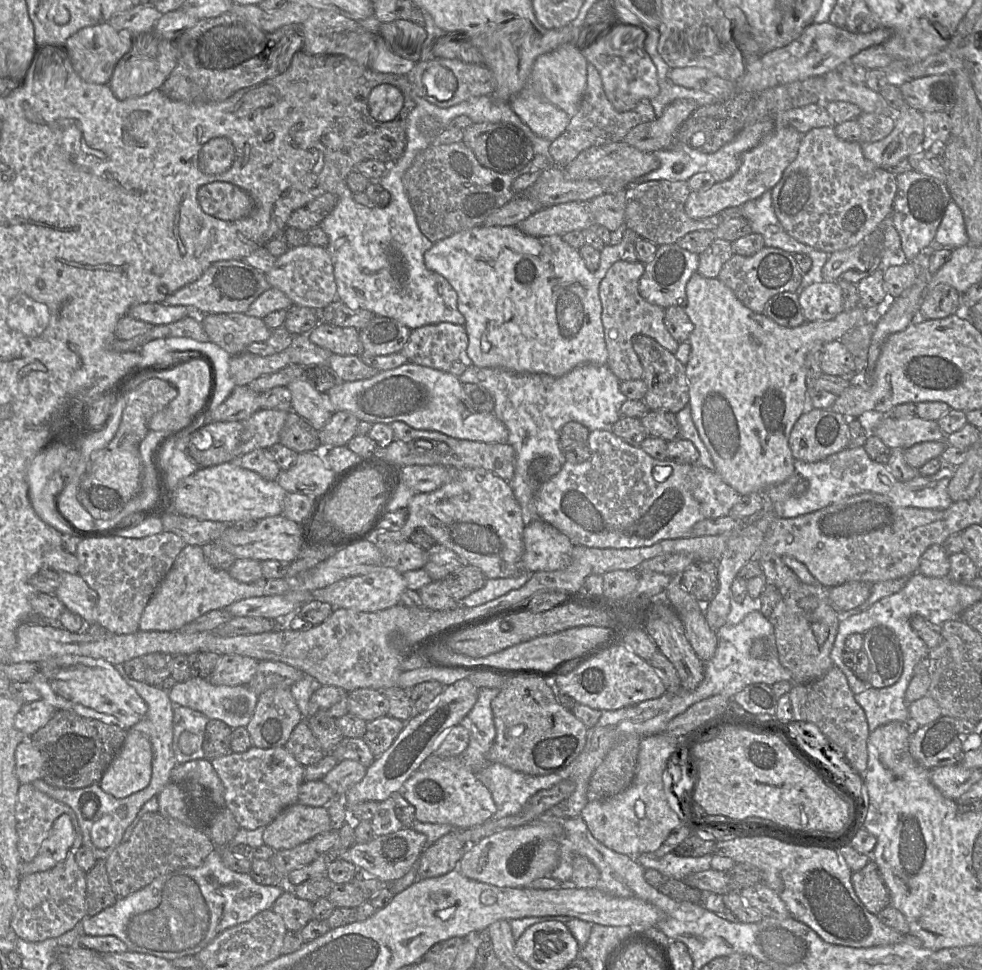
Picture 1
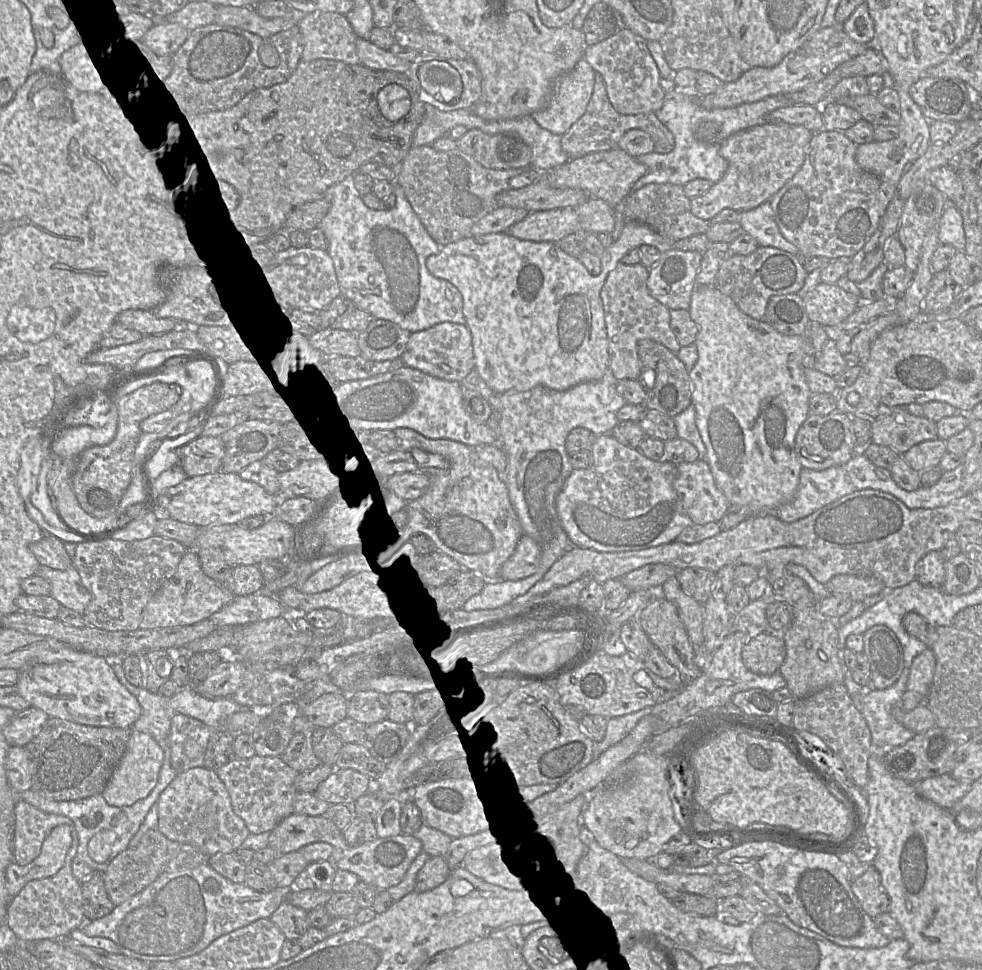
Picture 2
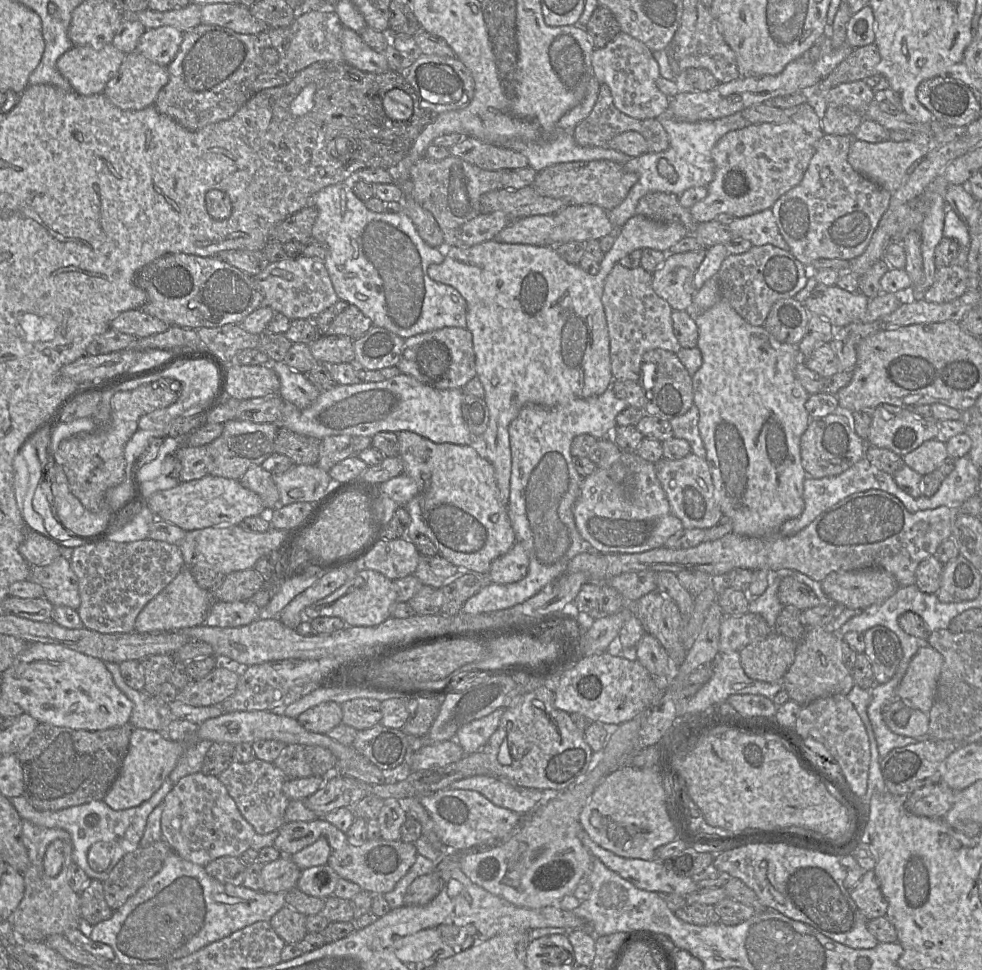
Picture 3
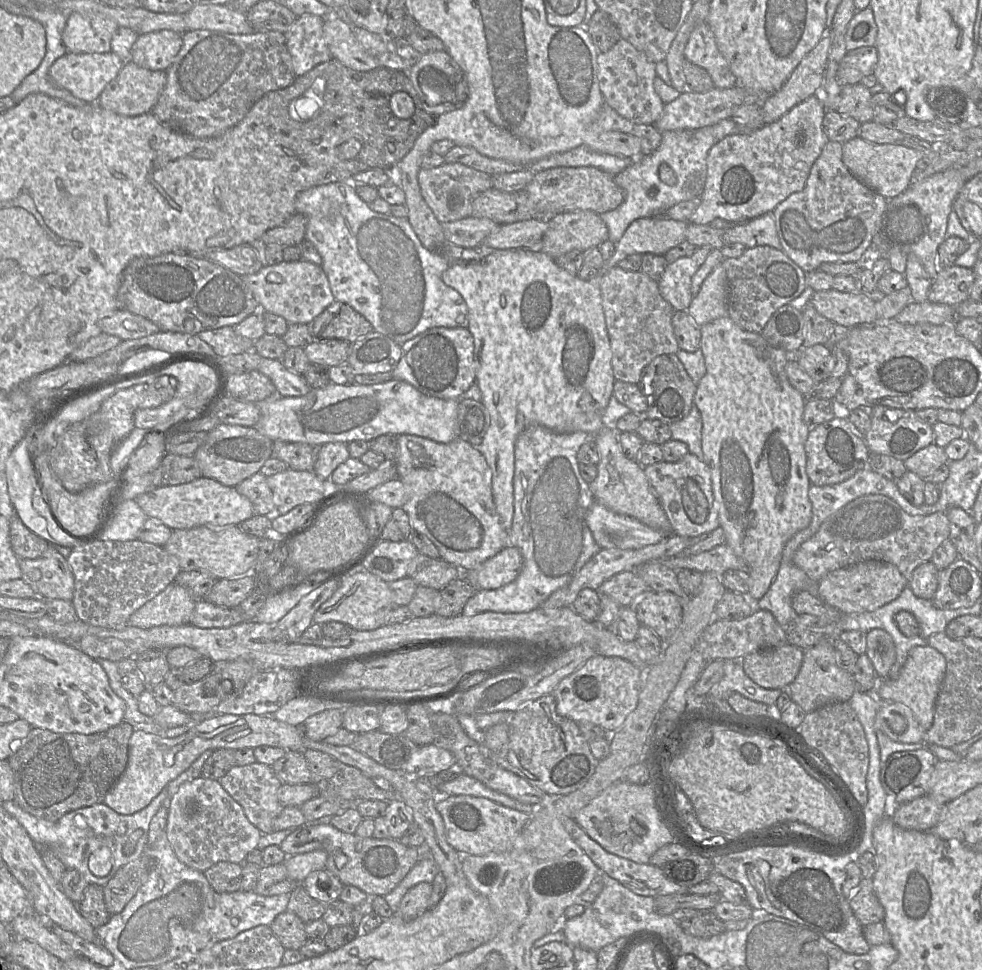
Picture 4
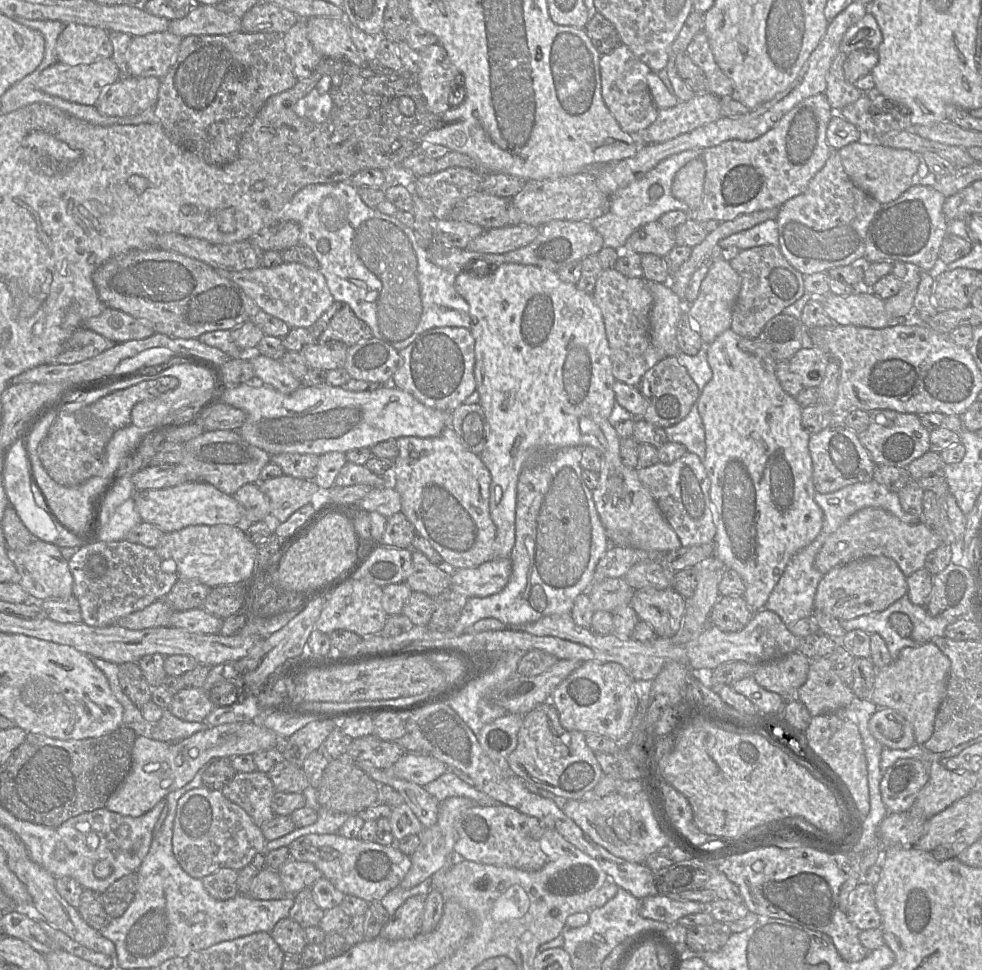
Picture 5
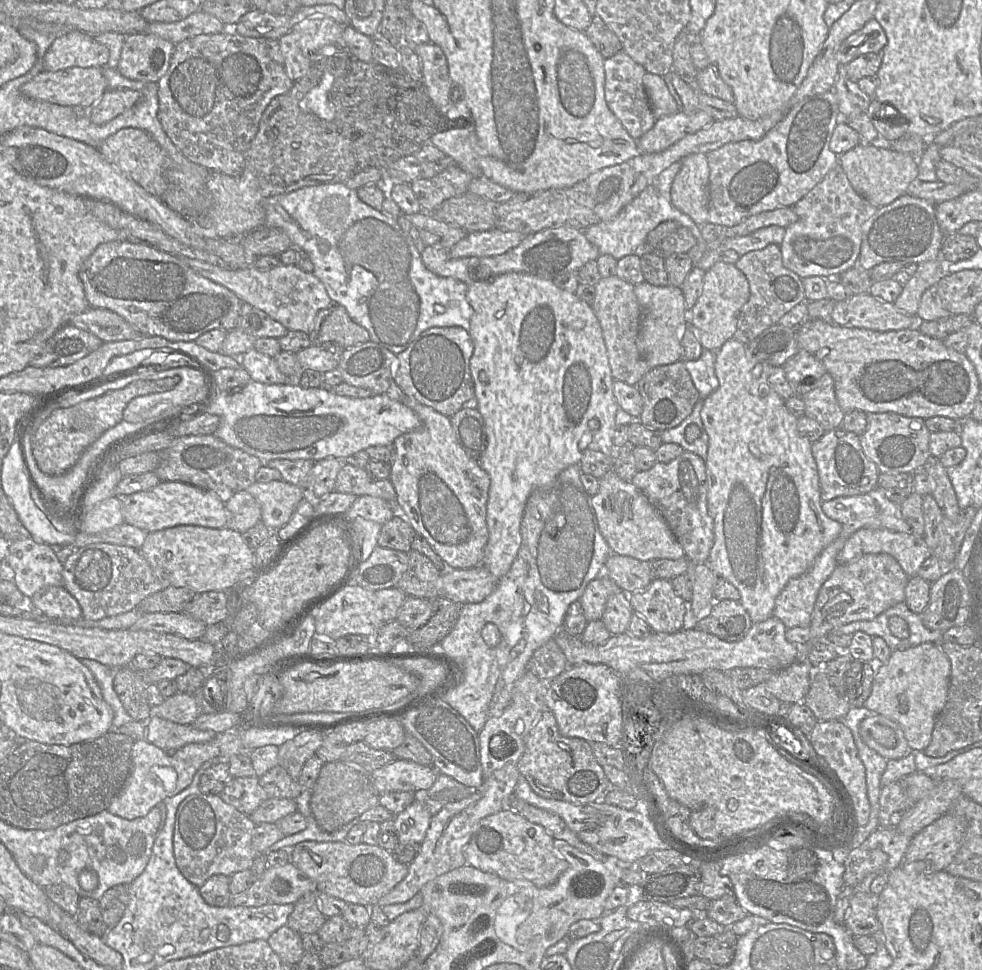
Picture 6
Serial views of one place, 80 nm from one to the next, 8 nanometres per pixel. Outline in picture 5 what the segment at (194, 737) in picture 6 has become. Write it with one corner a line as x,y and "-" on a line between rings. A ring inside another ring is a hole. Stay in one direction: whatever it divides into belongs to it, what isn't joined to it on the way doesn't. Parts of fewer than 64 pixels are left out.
163,709
161,718
152,723
151,738
162,742
181,741
206,728
204,722
187,722

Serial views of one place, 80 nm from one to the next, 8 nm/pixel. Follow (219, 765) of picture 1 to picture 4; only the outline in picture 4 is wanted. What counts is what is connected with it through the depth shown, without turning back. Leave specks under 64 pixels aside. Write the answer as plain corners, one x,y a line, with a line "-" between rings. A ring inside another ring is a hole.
257,761
245,766
235,765
218,781
223,789
241,805
248,820
257,827
262,834
273,832
273,821
284,807
279,802
277,795
278,789
282,784
275,776
271,766

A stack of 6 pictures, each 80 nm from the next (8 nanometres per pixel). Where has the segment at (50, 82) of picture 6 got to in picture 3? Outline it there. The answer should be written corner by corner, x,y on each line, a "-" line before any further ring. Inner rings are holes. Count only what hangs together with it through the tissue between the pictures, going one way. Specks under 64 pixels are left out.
112,43
99,49
73,46
57,60
56,68
76,93
91,96
104,91
125,57

